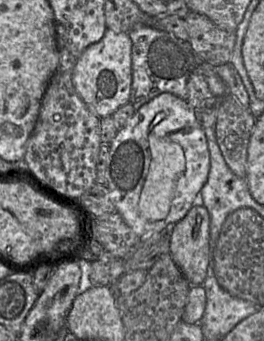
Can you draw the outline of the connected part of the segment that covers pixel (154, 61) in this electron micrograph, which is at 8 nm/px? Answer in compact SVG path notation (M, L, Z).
M142 26L129 32L132 41L132 87L130 93L130 103L135 110L146 104L154 97L162 93L172 93L187 101L187 82L193 71L205 61L194 51L189 41L183 41L173 34L154 27Z

